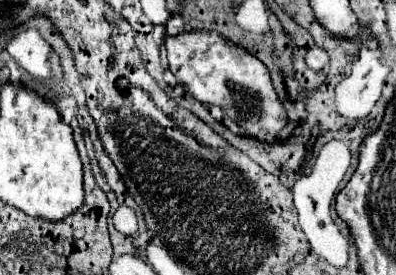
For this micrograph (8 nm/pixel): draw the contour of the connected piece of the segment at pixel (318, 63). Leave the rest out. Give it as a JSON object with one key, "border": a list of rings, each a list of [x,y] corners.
{"border":[[[314,46],[314,48],[310,48],[308,50],[308,54],[306,54],[306,64],[310,66],[310,68],[314,68],[314,70],[322,70],[326,64],[328,64],[328,56],[326,56],[326,50],[322,50],[322,48],[318,48],[318,46]]]}

